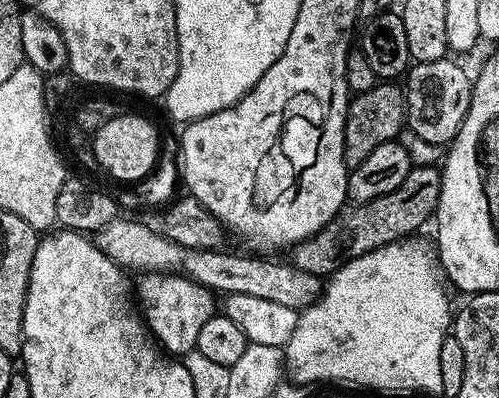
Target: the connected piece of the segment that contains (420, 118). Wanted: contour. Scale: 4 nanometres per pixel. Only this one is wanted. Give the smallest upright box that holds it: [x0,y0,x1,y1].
[403,59,473,145]

